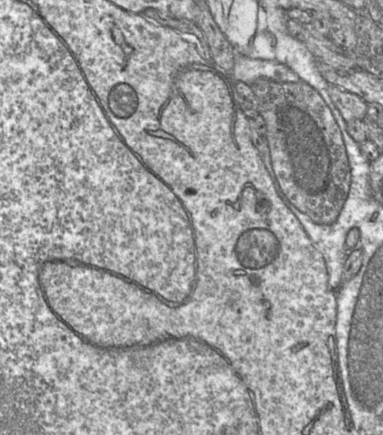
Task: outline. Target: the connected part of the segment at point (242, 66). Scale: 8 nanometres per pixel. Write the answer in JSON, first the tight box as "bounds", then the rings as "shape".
{"bounds":[232,54,300,83],"shape":[[[236,54],[232,78],[236,82],[254,83],[259,78],[276,82],[300,82],[300,77],[288,66],[271,60],[249,58]]]}

